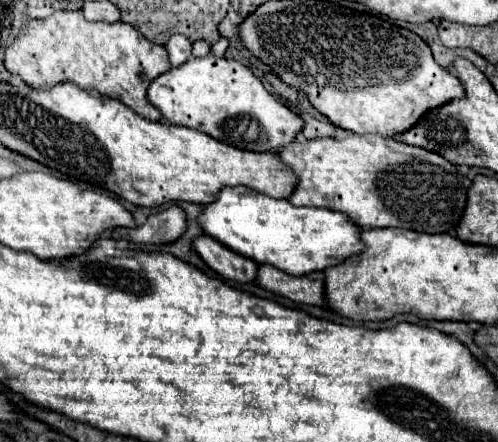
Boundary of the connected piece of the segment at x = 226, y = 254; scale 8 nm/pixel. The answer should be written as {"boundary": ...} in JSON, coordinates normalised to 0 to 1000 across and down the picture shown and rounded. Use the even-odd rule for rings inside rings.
{"boundary":[[[400,534],[388,548],[396,575],[448,629],[456,633],[480,633],[480,638],[512,638],[520,597],[504,584],[492,584],[444,548],[428,543],[424,534]]]}

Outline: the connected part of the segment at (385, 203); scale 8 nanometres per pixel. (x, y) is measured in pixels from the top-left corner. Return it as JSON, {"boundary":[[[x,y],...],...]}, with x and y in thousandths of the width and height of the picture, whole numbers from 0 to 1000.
{"boundary":[[[701,303],[689,317],[673,312],[633,312],[633,317],[596,317],[564,335],[560,357],[600,394],[600,416],[588,443],[580,448],[592,466],[633,466],[661,471],[673,480],[697,484],[725,516],[817,516],[833,525],[906,525],[918,516],[934,462],[938,462],[938,416],[914,371],[890,353],[821,330],[793,312],[769,312],[761,303]]]}

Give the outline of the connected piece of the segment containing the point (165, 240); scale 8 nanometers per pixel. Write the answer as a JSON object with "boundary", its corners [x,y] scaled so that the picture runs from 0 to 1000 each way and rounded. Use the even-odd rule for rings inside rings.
{"boundary":[[[343,466],[295,493],[279,516],[247,520],[247,538],[275,552],[339,552],[359,543],[376,520],[376,489],[359,466]]]}

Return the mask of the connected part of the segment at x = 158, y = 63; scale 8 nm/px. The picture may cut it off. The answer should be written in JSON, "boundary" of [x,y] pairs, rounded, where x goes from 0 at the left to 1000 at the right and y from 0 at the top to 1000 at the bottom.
{"boundary":[[[110,27],[110,36],[98,36],[94,45],[50,45],[46,77],[10,113],[10,154],[30,172],[42,172],[62,199],[106,199],[122,186],[147,186],[163,204],[195,204],[207,217],[243,226],[295,271],[327,271],[311,240],[291,240],[291,226],[299,190],[343,158],[335,113],[331,104],[291,90],[271,63],[247,50],[175,50],[163,27]]]}

